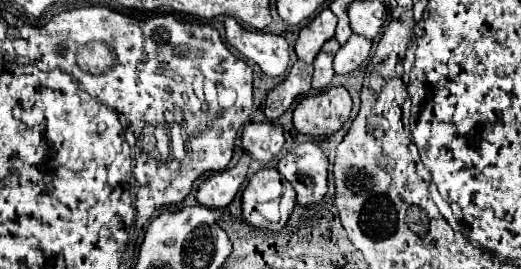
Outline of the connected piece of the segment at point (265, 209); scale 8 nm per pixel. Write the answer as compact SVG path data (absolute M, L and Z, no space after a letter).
M276 167L258 169L242 193L244 221L254 227L282 231L292 209L296 193L292 185L280 177Z

